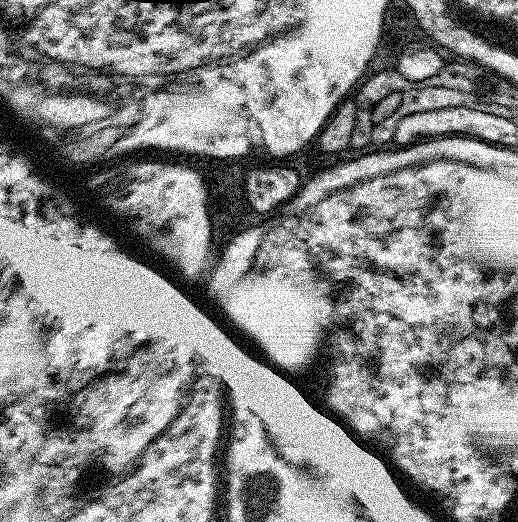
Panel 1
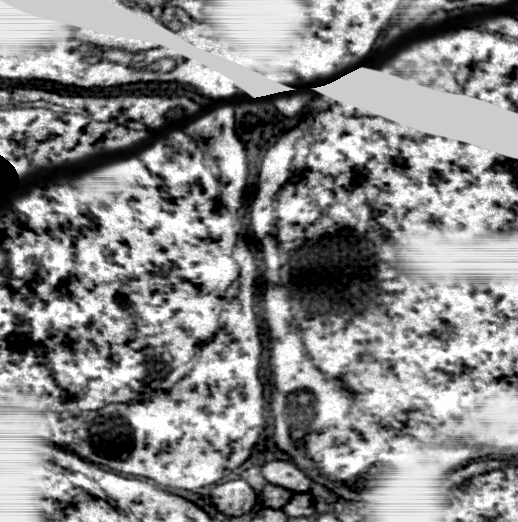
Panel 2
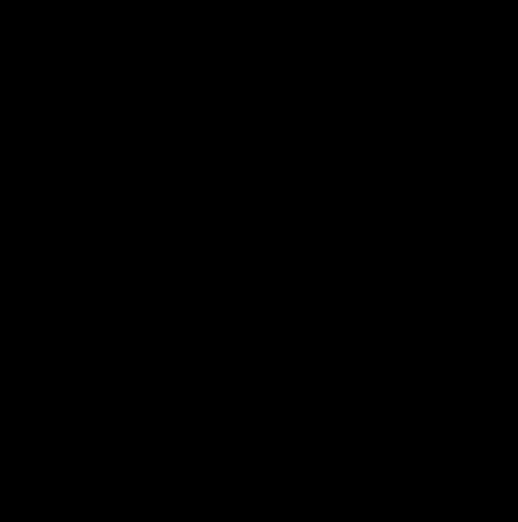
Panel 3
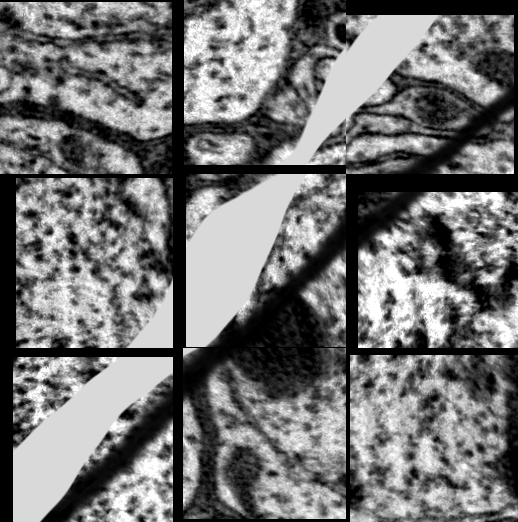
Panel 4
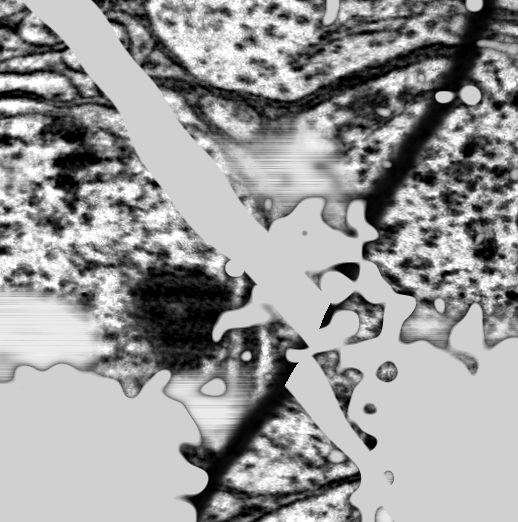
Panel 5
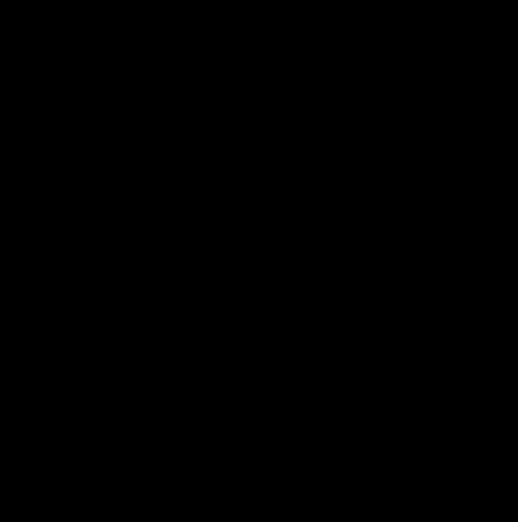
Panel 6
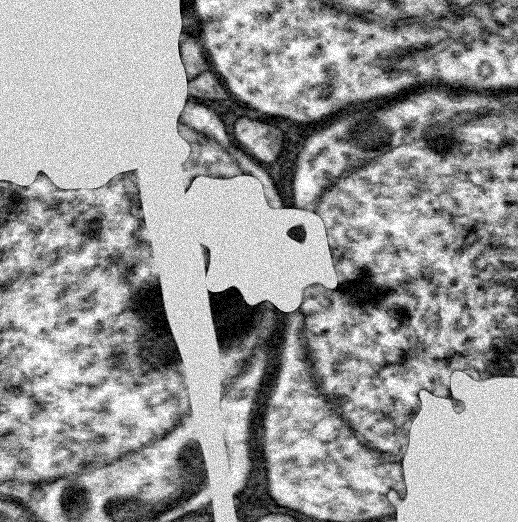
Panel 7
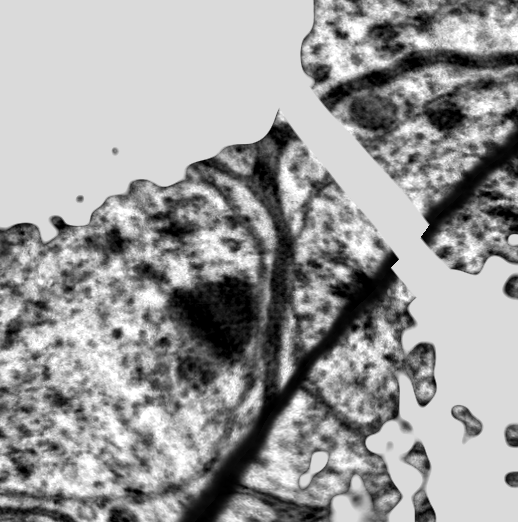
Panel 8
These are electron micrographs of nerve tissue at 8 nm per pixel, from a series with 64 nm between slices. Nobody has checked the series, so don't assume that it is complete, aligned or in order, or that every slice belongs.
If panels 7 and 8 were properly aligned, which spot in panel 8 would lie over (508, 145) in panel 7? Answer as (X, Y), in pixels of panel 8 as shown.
(512, 117)

